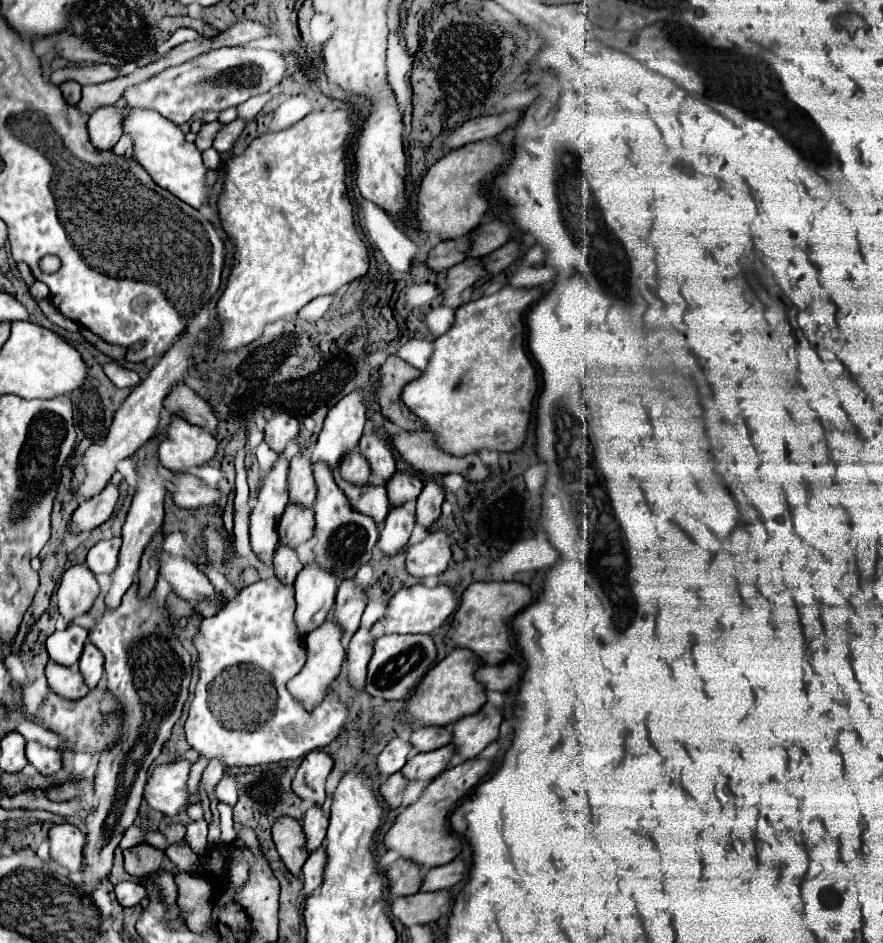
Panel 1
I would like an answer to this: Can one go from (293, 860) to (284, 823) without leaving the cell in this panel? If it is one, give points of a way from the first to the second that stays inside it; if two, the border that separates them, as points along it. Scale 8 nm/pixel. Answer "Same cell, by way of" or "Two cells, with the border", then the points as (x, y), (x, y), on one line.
Same cell, by way of (291, 843)

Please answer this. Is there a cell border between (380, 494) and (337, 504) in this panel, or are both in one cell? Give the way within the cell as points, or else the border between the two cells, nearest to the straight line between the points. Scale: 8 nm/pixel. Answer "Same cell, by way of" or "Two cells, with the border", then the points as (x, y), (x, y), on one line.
Two cells, with the border (333, 471), (333, 478), (337, 486), (347, 497), (351, 508), (363, 513), (365, 516), (370, 516), (375, 521), (378, 529)

